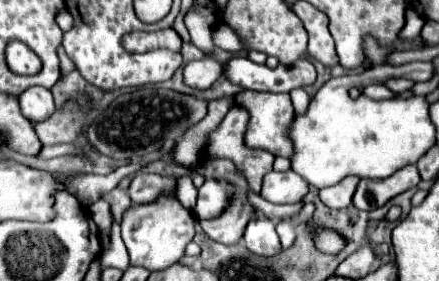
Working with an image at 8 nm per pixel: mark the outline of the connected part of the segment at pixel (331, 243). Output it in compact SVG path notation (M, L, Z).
M321 229L317 233L313 233L313 241L317 245L317 249L321 249L323 253L335 255L345 247L345 239L339 233L333 233L329 229Z

